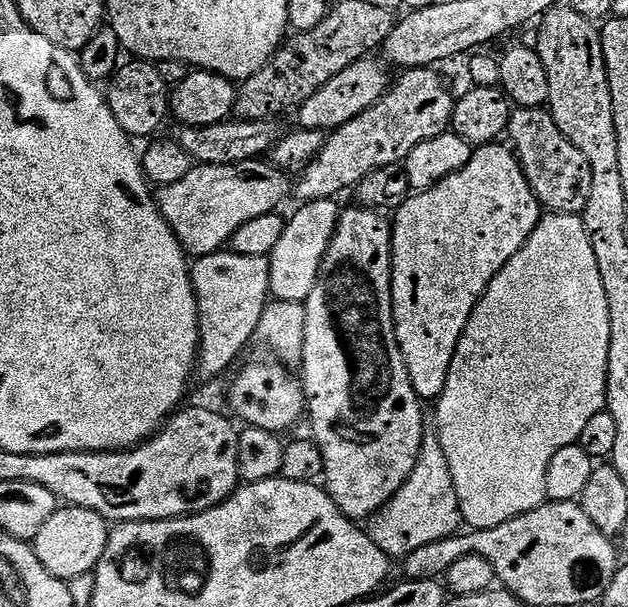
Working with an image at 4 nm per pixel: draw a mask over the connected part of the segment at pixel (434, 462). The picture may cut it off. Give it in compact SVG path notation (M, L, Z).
M433 426L423 428L421 451L412 475L385 505L369 518L366 530L376 547L391 559L404 559L412 551L427 546L428 543L442 541L459 532L462 525L458 496L452 483L451 467L439 443L437 430Z

